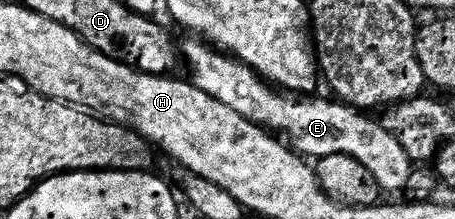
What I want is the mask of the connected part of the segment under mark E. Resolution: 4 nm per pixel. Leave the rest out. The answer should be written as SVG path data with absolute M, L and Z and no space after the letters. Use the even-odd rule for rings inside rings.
M202 40L191 41L195 42L182 43L181 54L185 66L187 62L191 69L190 81L201 88L201 92L209 92L209 96L213 96L213 100L221 100L221 104L229 104L233 112L241 112L241 116L253 124L280 135L288 134L291 137L290 145L308 159L318 160L325 156L348 154L353 156L353 160L365 164L369 172L373 172L380 191L406 191L410 187L413 163L405 148L401 148L398 140L383 127L382 121L375 119L374 122L371 119L374 117L353 106L344 106L342 102L330 97L296 96L284 92L260 78L256 70L250 70L238 58L233 58Z

